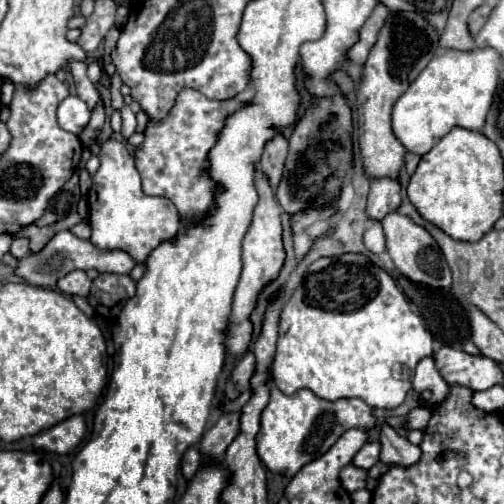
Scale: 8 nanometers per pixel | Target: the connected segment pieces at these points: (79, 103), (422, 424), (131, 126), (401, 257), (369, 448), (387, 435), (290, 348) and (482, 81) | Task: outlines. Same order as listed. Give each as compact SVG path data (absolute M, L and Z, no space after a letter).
M68 96L58 106L58 122L64 130L80 134L90 122L90 108L78 96Z
M419 405L407 414L405 428L410 430L424 430L431 415L431 408L425 405Z
M128 104L122 106L120 114L122 114L122 136L128 138L128 136L134 134L134 130L136 130L136 118L134 118L134 112L130 110Z
M400 210L388 212L382 218L382 226L384 226L384 234L386 234L386 250L392 256L396 268L404 276L408 276L412 282L424 282L432 288L448 288L452 284L452 274L444 260L444 254L426 228L412 222L410 216L400 214Z
M366 442L360 452L354 456L352 464L356 468L362 468L362 470L370 470L376 462L378 462L378 454L380 454L380 444L374 444L374 442Z
M386 424L382 426L380 442L382 442L382 462L386 464L396 462L398 466L412 466L412 462L420 458L420 448L410 444L404 436L400 436Z
M342 254L320 258L314 264L336 264L324 270L308 270L302 284L284 298L280 312L278 348L272 362L274 384L284 394L308 388L320 398L360 398L372 408L396 408L412 388L416 364L436 349L432 333L420 314L414 313L409 299L396 288L396 282L364 254Z
M472 48L468 52L464 50L444 50L442 54L434 56L428 66L420 72L420 76L408 86L408 90L398 98L392 110L392 130L396 138L404 144L408 152L414 154L426 154L440 142L442 136L446 136L454 126L462 126L468 130L482 130L486 122L486 114L492 106L496 84L498 84L498 72L502 66L502 58L494 48Z

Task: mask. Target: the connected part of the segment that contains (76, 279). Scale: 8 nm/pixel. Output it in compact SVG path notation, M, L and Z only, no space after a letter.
M74 270L70 274L66 274L64 278L58 280L58 288L64 292L64 294L76 294L76 296L86 296L88 290L90 290L90 278L86 276L84 270Z

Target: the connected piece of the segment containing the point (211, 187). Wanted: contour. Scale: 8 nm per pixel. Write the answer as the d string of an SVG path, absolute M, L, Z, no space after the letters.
M184 88L164 120L150 120L144 130L144 142L136 148L134 162L142 176L142 190L148 196L162 196L174 202L180 212L184 230L206 220L214 208L216 192L222 188L208 174L208 152L214 148L224 122L236 110L246 106L244 100L210 100L198 90Z

